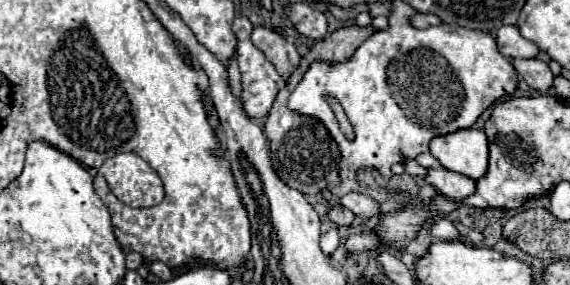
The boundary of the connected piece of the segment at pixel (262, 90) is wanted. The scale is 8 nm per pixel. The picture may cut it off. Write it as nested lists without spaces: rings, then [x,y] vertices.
[[[236,16],[232,22],[232,30],[238,38],[238,46],[236,46],[236,60],[238,60],[238,68],[242,74],[242,104],[244,110],[250,118],[264,118],[268,114],[268,110],[272,108],[272,102],[276,98],[276,94],[280,92],[280,88],[284,88],[284,80],[282,76],[276,72],[274,64],[266,60],[266,56],[252,44],[250,34],[252,34],[252,24],[248,18],[244,16]]]

